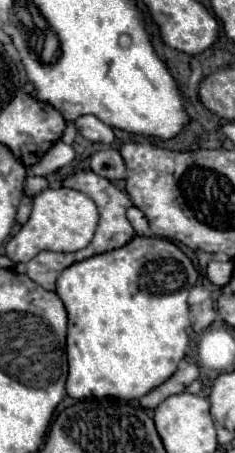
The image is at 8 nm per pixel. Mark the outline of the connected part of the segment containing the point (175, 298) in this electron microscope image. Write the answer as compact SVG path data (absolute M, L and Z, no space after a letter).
M133 237L133 241L129 241L129 245L123 245L121 249L109 251L109 253L101 253L101 255L93 255L85 261L79 261L77 265L71 265L69 269L65 269L59 279L57 279L57 295L61 297L67 315L69 315L69 327L67 327L67 363L69 363L69 377L67 377L67 395L73 399L85 399L85 397L117 397L117 399L141 399L145 393L149 393L149 389L161 385L161 381L167 381L179 361L185 355L187 343L189 343L189 333L191 329L191 319L189 319L189 307L187 307L187 295L189 289L195 285L197 281L197 271L191 263L191 259L171 241L167 239L159 239L159 237Z

